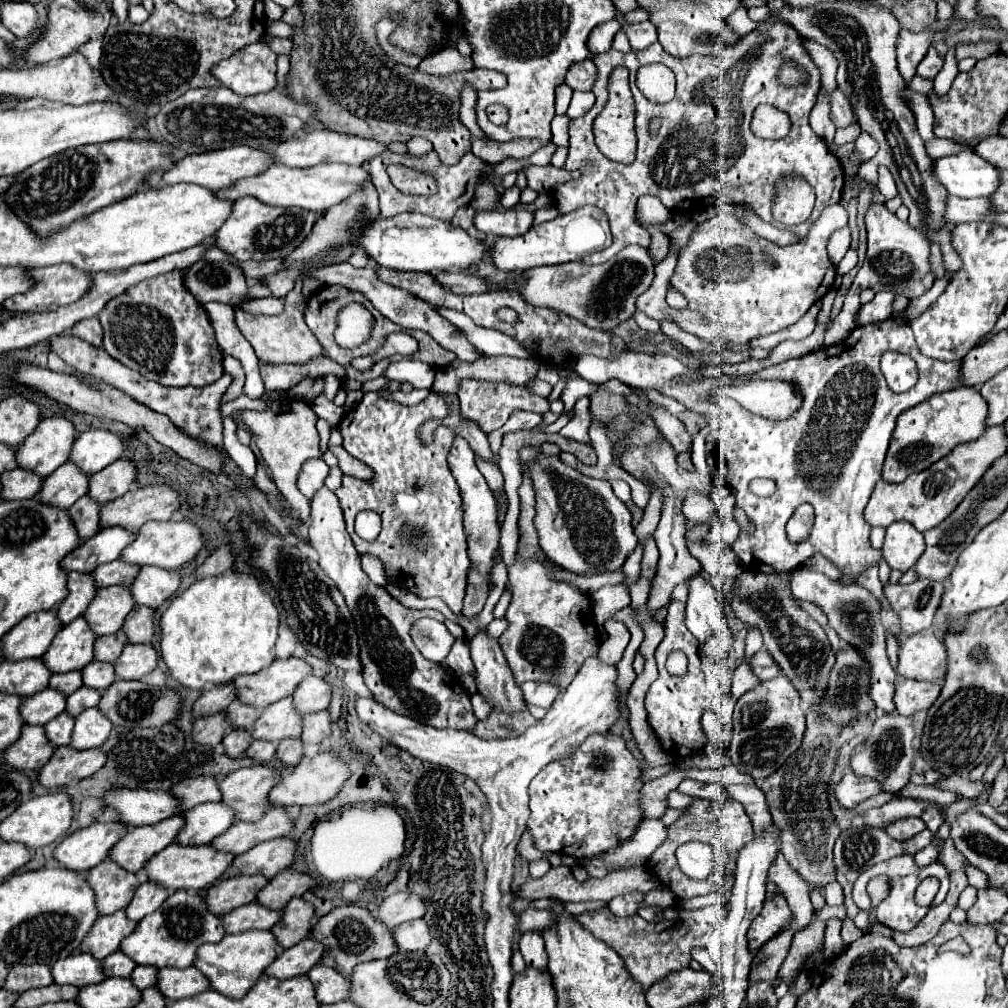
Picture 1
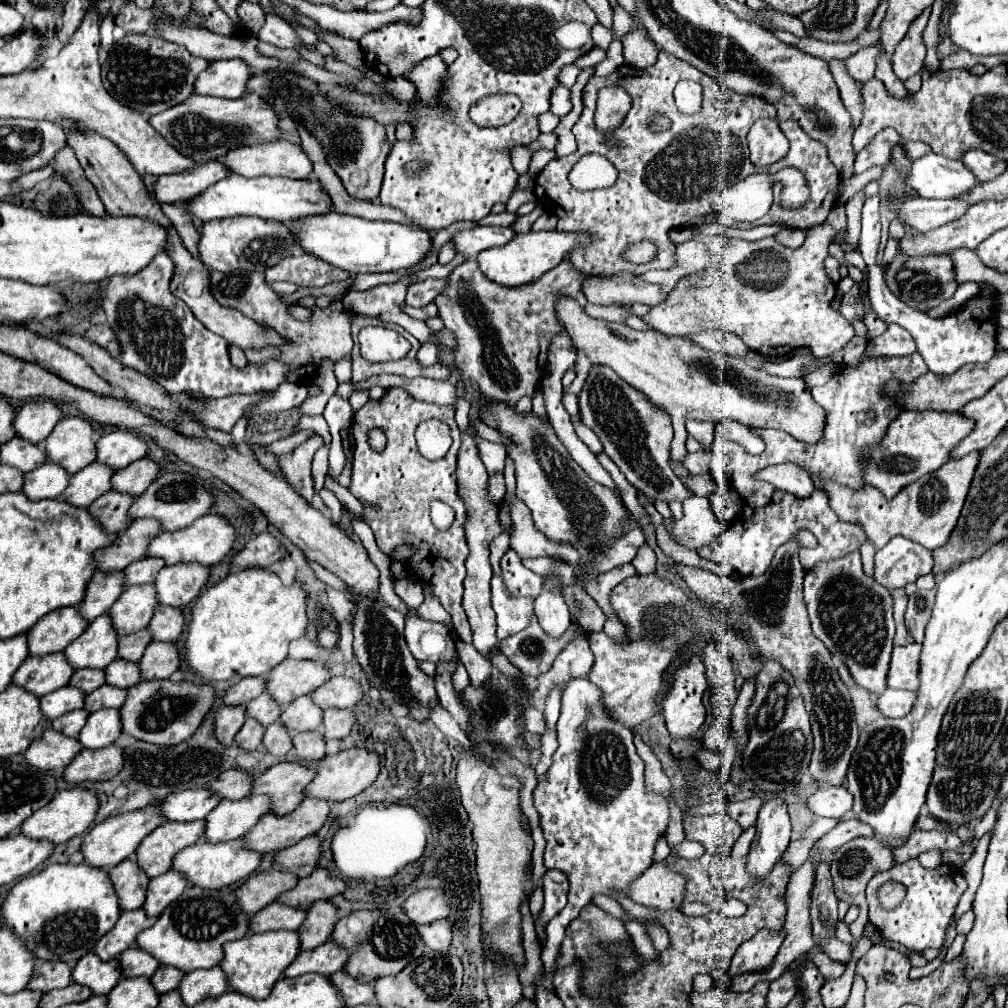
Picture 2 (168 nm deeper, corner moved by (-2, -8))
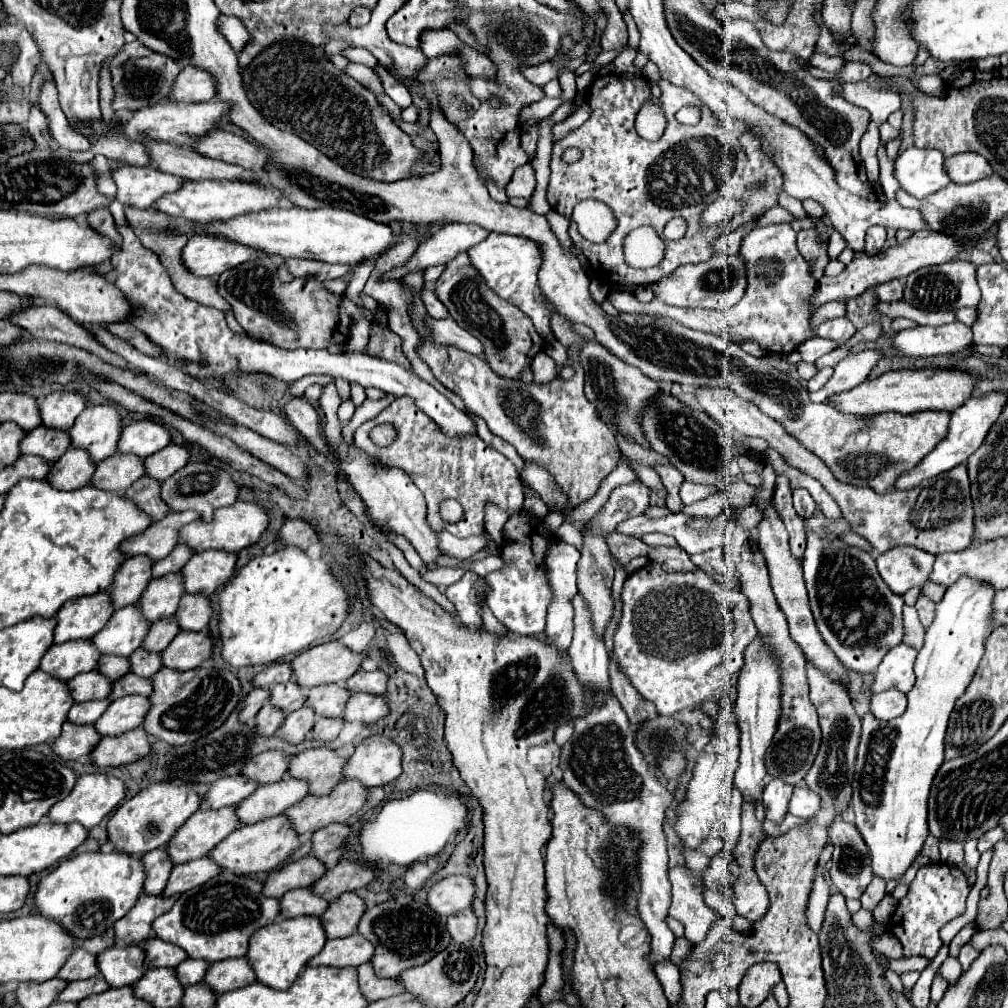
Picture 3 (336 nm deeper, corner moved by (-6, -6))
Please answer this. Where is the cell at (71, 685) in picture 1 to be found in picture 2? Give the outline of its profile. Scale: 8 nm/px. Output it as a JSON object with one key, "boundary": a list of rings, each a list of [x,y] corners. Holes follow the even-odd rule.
{"boundary":[[[78,669],[70,677],[70,687],[80,689],[82,693],[92,693],[94,689],[104,685],[104,671],[102,669]]]}

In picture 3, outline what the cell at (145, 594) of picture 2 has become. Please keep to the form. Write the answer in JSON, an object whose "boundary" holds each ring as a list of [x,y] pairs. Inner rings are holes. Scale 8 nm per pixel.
{"boundary":[[[170,573],[158,579],[152,579],[146,591],[142,593],[138,605],[142,607],[144,617],[154,623],[166,617],[174,617],[178,603],[184,595],[184,581],[180,573]]]}

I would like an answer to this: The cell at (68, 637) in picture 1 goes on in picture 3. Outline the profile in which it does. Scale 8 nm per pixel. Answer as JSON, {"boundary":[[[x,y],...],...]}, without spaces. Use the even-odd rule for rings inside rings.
{"boundary":[[[128,605],[110,617],[106,627],[92,637],[92,643],[100,653],[128,657],[132,651],[142,647],[148,627],[150,621],[144,619],[140,605]]]}

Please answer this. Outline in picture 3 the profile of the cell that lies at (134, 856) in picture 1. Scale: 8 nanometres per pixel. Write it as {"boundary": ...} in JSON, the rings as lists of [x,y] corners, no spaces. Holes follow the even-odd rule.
{"boundary":[[[236,807],[198,809],[178,829],[174,839],[168,841],[168,855],[176,865],[206,857],[216,843],[226,839],[238,827],[240,821],[236,819]]]}

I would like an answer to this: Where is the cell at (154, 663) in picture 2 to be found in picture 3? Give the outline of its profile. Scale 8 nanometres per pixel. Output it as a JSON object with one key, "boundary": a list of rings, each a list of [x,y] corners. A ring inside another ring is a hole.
{"boundary":[[[180,631],[176,639],[162,651],[164,667],[188,671],[200,667],[210,659],[214,639],[208,631]]]}

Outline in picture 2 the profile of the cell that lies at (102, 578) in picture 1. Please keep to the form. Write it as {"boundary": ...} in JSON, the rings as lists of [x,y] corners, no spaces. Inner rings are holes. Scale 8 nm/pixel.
{"boundary":[[[140,559],[124,569],[124,587],[130,585],[142,585],[142,583],[154,583],[156,573],[164,567],[162,559]]]}

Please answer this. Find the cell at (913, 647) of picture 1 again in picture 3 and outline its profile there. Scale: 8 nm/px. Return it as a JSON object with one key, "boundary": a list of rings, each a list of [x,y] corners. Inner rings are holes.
{"boundary":[[[900,643],[888,655],[884,655],[872,683],[872,693],[880,693],[886,689],[898,689],[902,693],[908,693],[914,683],[914,661],[916,661],[916,649]]]}

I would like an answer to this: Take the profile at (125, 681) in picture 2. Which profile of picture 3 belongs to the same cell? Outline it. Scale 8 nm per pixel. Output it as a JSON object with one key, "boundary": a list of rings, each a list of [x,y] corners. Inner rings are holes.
{"boundary":[[[140,647],[130,655],[130,663],[132,663],[132,673],[152,677],[156,671],[162,669],[162,653],[152,653]]]}

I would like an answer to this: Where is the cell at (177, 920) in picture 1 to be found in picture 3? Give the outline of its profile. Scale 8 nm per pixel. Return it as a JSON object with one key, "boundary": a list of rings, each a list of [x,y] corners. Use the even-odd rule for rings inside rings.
{"boundary":[[[226,873],[206,881],[180,895],[174,907],[154,921],[154,931],[160,939],[176,943],[192,959],[206,959],[210,963],[228,957],[244,957],[248,951],[248,939],[258,927],[274,923],[280,917],[280,901],[262,893],[264,881],[256,877]]]}

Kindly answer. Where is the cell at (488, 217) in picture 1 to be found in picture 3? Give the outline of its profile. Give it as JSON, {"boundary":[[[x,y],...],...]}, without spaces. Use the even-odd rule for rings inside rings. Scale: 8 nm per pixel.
{"boundary":[[[444,225],[436,235],[428,237],[416,253],[404,263],[402,267],[396,267],[392,271],[386,271],[380,281],[392,281],[392,279],[402,279],[410,271],[424,271],[432,265],[446,265],[450,259],[456,257],[460,251],[468,251],[482,239],[486,239],[488,231],[476,225]]]}

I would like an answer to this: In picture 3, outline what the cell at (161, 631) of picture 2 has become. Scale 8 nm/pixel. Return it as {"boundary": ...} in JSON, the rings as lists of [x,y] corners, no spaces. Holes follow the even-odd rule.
{"boundary":[[[184,595],[180,601],[180,607],[176,611],[176,619],[180,623],[180,629],[184,629],[184,631],[202,631],[208,627],[212,613],[214,611],[212,611],[208,597]]]}

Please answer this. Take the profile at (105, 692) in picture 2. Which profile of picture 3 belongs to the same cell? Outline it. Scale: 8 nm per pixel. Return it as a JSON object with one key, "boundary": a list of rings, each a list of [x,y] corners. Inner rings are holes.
{"boundary":[[[128,673],[114,683],[108,699],[114,701],[114,699],[124,697],[124,695],[146,695],[148,697],[150,693],[152,693],[152,681],[150,679],[144,679],[136,673]]]}

